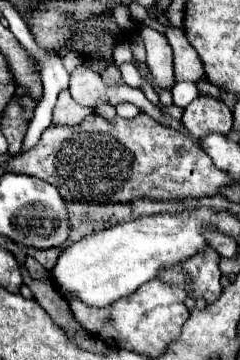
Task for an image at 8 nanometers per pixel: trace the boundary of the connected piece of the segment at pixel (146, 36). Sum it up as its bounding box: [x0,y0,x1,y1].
[141,27,175,90]

